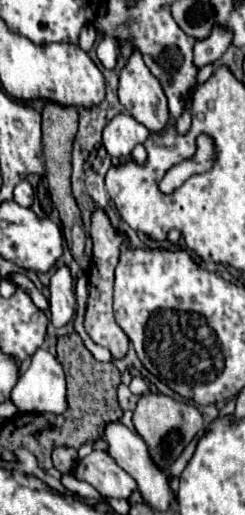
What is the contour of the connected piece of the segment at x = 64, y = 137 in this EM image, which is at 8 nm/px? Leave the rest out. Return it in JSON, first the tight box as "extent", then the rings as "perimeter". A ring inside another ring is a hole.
{"extent":[42,101,90,269],"perimeter":[[[48,101],[44,105],[44,109],[42,109],[42,147],[44,147],[44,157],[46,157],[48,191],[50,191],[50,197],[60,213],[60,219],[64,223],[64,239],[66,239],[74,259],[78,259],[82,269],[88,269],[90,261],[84,261],[88,257],[88,255],[84,255],[88,231],[84,229],[80,209],[78,209],[78,205],[72,197],[72,191],[70,191],[70,173],[72,173],[70,153],[72,153],[72,141],[76,137],[76,129],[78,129],[78,107],[60,105],[60,103],[52,103],[52,101]]]}

